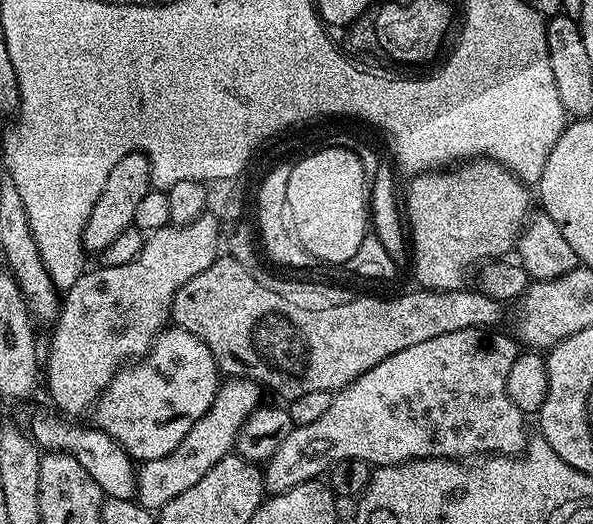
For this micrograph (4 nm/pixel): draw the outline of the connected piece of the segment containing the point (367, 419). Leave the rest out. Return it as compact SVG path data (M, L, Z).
M464 329L456 333L444 333L444 337L432 337L432 341L420 341L420 345L408 345L408 349L400 349L400 353L392 353L392 357L380 361L380 365L372 365L372 369L368 369L368 373L356 377L356 381L352 381L347 387L343 387L341 391L337 392L332 401L332 406L318 420L312 421L312 425L295 427L292 433L288 433L288 438L280 444L280 449L276 449L274 456L267 459L264 464L265 490L270 495L279 495L296 485L307 483L309 479L318 479L325 476L334 464L349 459L359 459L373 465L375 468L379 468L391 467L397 463L407 463L410 459L470 461L475 457L485 455L513 455L517 457L523 454L528 442L528 434L526 435L527 416L520 409L516 409L516 405L512 405L512 401L506 392L508 372L512 369L512 361L516 361L516 357L520 353L520 344L517 338L511 337L509 334L507 334L508 336L498 335L495 339L488 340L487 343L482 335L485 334L478 329Z

